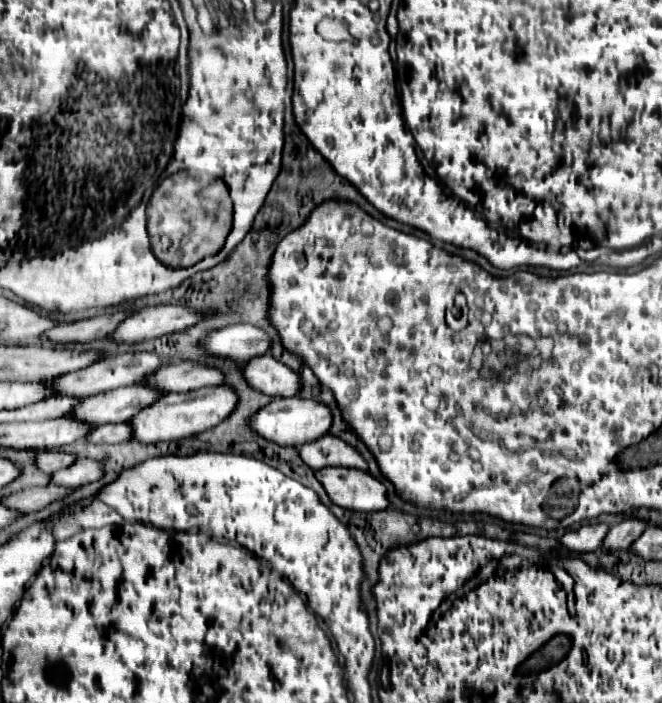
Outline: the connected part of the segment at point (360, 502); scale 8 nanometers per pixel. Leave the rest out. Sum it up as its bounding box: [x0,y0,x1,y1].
[315,468,389,512]

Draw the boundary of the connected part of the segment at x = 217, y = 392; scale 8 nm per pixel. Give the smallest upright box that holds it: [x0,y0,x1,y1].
[131,384,239,444]

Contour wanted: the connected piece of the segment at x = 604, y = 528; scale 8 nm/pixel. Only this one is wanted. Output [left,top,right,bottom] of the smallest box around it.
[561,524,609,552]

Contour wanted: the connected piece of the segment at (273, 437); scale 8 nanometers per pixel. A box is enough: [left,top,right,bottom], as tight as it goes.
[251,398,333,446]

